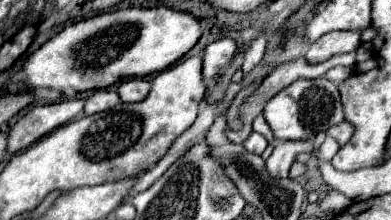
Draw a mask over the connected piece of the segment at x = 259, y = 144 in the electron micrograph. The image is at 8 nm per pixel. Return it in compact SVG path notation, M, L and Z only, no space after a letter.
M252 132L250 138L244 142L244 148L248 152L252 152L252 154L262 154L266 150L266 146L268 146L266 138L262 134L258 134L258 132Z

